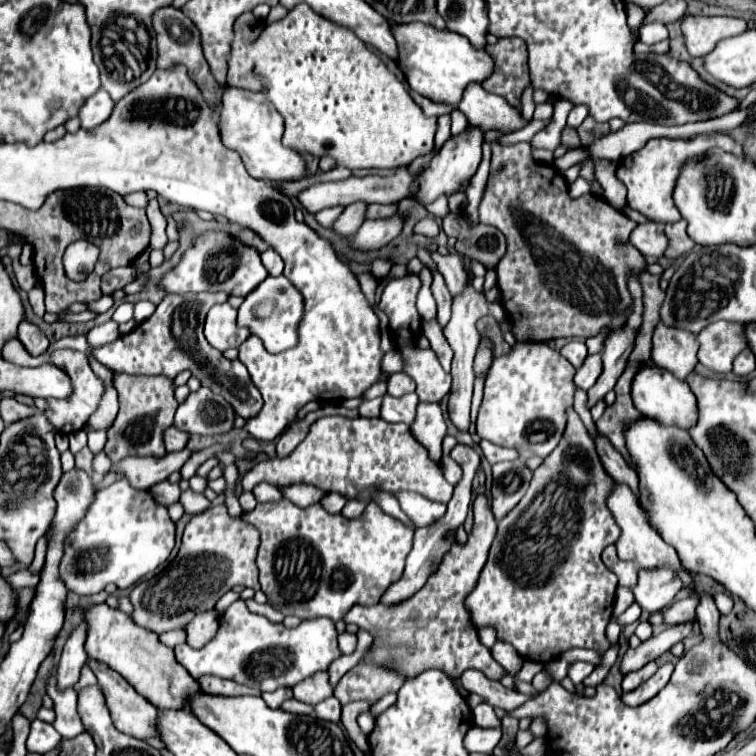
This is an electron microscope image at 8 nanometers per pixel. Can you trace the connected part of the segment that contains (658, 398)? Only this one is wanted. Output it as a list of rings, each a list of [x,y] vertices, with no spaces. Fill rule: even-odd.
[[[643,367],[639,369],[639,373],[633,379],[631,385],[631,397],[635,401],[635,407],[645,415],[651,417],[655,421],[659,421],[661,425],[667,427],[679,427],[679,429],[691,429],[697,423],[697,399],[691,393],[691,387],[687,381],[679,381],[677,377],[673,377],[669,371],[659,369],[659,367]]]

